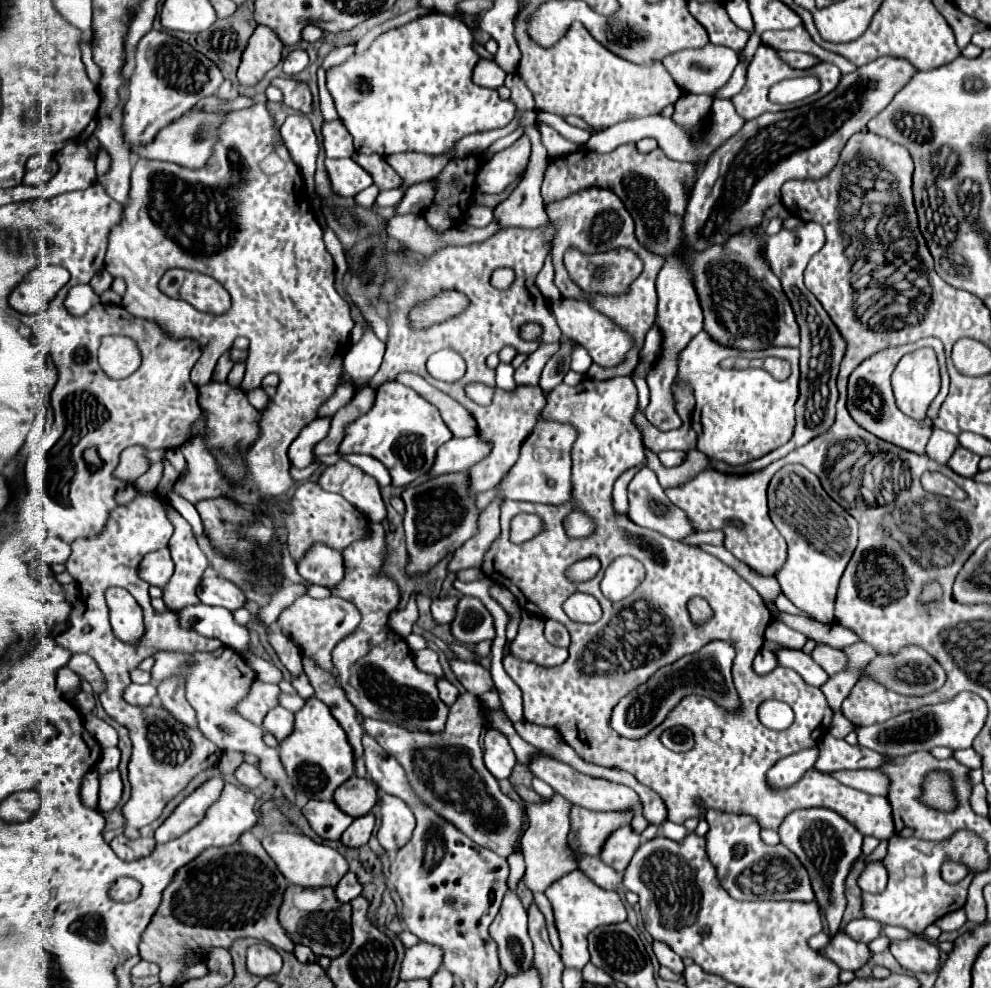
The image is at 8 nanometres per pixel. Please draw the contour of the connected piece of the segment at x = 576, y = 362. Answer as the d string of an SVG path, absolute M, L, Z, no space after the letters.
M578 344L578 348L574 350L576 354L572 356L572 364L570 364L570 368L574 370L574 372L586 372L590 366L592 366L592 358L588 356L588 352Z

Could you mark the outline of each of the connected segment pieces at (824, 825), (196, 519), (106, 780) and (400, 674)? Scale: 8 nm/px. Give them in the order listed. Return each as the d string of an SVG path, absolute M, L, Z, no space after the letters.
M804 808L790 812L784 822L778 828L780 842L792 850L800 862L806 866L810 878L812 878L812 888L816 892L816 902L818 906L826 912L828 920L828 930L830 934L836 934L840 930L842 922L842 912L846 908L846 898L844 898L844 880L846 874L852 866L852 862L862 854L862 836L856 826L846 822L840 814L828 808Z
M174 492L168 496L168 502L190 522L194 534L196 534L196 536L202 536L202 522L200 522L200 516L198 516L194 504L190 504L188 500L184 500L182 496L178 496L178 494L174 494Z
M118 770L108 772L108 774L104 774L100 778L100 800L98 800L98 804L100 804L100 808L104 812L114 810L120 804L120 800L122 800L122 788L124 786L122 786Z
M370 522L368 540L350 544L342 554L346 574L336 588L330 588L330 592L332 596L352 602L362 614L362 622L354 634L340 640L332 650L332 664L338 670L338 684L344 688L356 710L366 718L392 722L408 730L442 732L448 718L448 706L438 696L438 678L424 674L414 666L406 640L388 626L390 612L394 612L400 604L400 588L384 572L388 562L384 528Z

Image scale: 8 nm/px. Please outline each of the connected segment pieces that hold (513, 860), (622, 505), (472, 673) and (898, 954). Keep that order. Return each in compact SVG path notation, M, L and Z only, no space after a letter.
M522 850L514 852L514 854L508 858L508 864L510 864L510 886L516 890L518 878L524 876L524 856L522 856Z
M644 462L644 464L640 464L640 466L636 466L636 468L632 468L632 470L628 470L628 472L624 472L624 474L622 474L622 476L616 480L612 500L614 508L618 513L626 513L628 511L628 482L630 482L630 480L634 478L634 474L636 474L640 468L644 468L644 466L646 466L646 462Z
M458 658L448 660L448 664L450 664L450 670L456 674L456 678L460 680L460 684L462 684L468 692L480 696L480 694L492 690L492 686L494 686L492 676L490 676L490 672L488 672L486 668L482 668L480 664L476 664L476 662L466 662L466 660L458 660Z
M918 936L908 940L892 940L890 952L904 968L912 972L932 972L938 966L938 948Z

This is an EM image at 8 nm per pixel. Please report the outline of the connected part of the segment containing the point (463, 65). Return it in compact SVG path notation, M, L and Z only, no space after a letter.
M432 12L378 36L362 56L350 56L350 60L342 66L328 70L326 84L334 98L340 120L354 138L356 152L378 154L384 158L398 152L422 152L438 156L448 154L456 142L468 134L504 128L518 114L518 108L512 104L512 100L502 100L496 90L482 88L472 82L472 70L478 60L480 56L474 50L472 30L452 16Z

